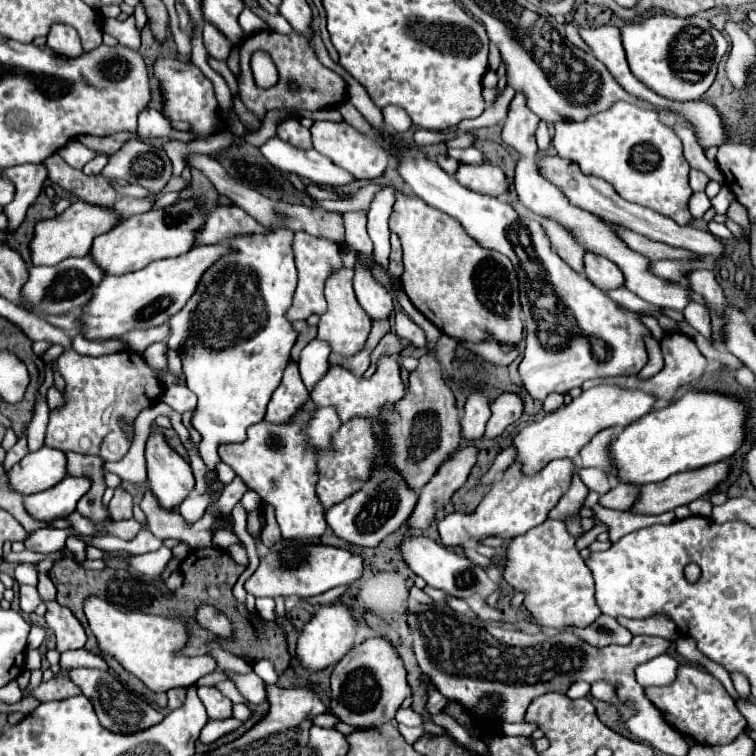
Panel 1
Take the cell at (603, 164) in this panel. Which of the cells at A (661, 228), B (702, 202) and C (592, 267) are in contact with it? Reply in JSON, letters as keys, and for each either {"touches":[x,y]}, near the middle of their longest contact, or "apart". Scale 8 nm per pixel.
{"A":{"touches":[621,196]},"B":{"touches":[688,207]},"C":"apart"}

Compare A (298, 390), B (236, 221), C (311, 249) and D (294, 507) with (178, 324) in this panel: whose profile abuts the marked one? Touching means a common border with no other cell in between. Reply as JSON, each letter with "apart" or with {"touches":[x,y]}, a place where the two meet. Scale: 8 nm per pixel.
{"A":{"touches":[275,389]},"B":{"touches":[240,234]},"C":{"touches":[296,278]},"D":{"touches":[237,442]}}

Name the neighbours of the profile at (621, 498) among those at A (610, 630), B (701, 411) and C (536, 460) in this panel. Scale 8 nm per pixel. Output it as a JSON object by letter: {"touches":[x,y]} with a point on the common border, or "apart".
{"A":"apart","B":{"touches":[627,483]},"C":"apart"}

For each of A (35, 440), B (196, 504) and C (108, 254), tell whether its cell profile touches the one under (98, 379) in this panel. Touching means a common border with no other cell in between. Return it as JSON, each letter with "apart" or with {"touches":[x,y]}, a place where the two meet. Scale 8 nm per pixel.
{"A":{"touches":[46,426]},"B":"apart","C":"apart"}

